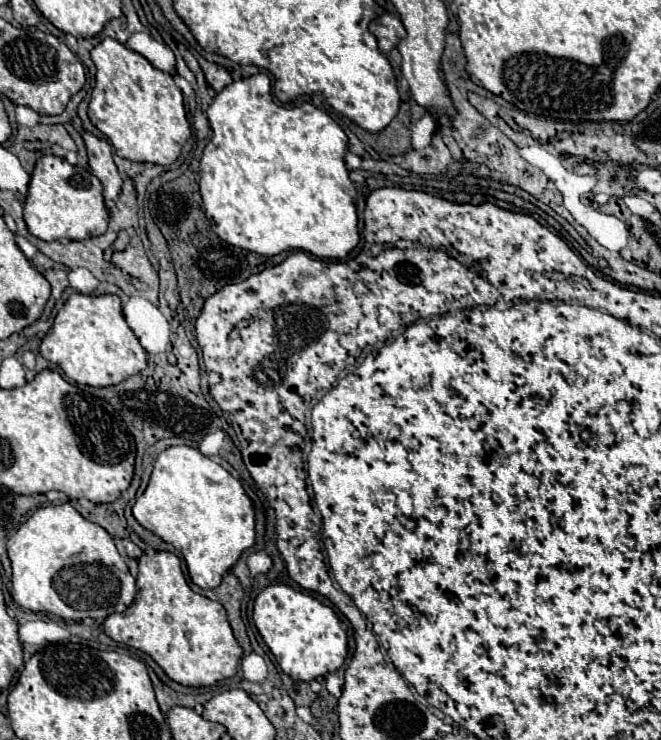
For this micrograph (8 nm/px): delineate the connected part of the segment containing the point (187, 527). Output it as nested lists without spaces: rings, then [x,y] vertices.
[[[171,446],[157,456],[149,486],[143,496],[137,498],[133,506],[133,516],[145,530],[151,530],[159,538],[181,550],[187,562],[189,576],[199,588],[217,588],[223,574],[229,572],[239,556],[255,544],[255,512],[251,500],[241,488],[241,482],[223,466],[215,464],[191,446]]]

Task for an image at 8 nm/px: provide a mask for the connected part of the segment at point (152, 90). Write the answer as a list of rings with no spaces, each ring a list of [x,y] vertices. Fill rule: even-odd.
[[[103,38],[91,50],[91,58],[97,66],[97,76],[89,102],[89,118],[109,138],[117,156],[135,162],[173,164],[191,136],[183,94],[173,76],[113,38]]]

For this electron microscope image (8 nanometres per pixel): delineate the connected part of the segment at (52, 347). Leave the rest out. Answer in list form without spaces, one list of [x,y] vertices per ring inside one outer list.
[[[79,292],[71,294],[69,300],[63,304],[63,308],[57,312],[51,330],[41,340],[39,354],[45,360],[57,364],[71,382],[85,386],[113,386],[145,370],[147,366],[147,352],[137,340],[137,336],[133,334],[133,330],[129,328],[129,324],[125,322],[121,298],[117,294],[101,294],[101,296],[79,294]]]

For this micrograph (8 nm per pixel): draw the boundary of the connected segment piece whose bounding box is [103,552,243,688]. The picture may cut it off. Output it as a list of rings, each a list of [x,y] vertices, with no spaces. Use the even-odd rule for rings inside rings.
[[[153,552],[153,554],[143,554],[137,560],[131,560],[129,564],[137,580],[137,594],[125,612],[111,614],[103,622],[103,632],[115,642],[123,642],[127,646],[133,646],[149,654],[173,682],[183,686],[193,686],[193,688],[213,686],[219,680],[235,676],[243,650],[231,632],[225,608],[219,602],[209,600],[207,596],[201,596],[189,588],[181,572],[179,558],[171,552]]]

